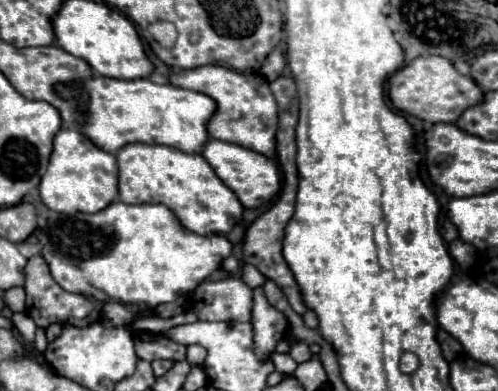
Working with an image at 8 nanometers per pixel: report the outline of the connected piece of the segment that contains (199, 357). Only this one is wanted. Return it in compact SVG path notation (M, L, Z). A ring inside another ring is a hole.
M190 345L188 347L188 361L194 363L194 365L202 365L204 359L206 359L206 349L202 345Z

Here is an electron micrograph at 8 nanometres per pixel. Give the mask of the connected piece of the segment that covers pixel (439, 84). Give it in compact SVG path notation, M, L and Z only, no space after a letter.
M418 57L390 75L388 95L398 111L430 123L454 123L464 109L482 101L482 89L470 79L460 75L444 57Z

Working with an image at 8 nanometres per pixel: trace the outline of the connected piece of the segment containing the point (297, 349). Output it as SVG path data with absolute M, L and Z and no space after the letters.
M300 341L300 343L296 343L296 345L290 349L290 357L292 357L296 363L306 363L306 361L312 359L312 353L310 353L308 345Z

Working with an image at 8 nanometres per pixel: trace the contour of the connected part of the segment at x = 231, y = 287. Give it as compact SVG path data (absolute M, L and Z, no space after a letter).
M238 277L206 281L196 287L188 307L202 321L250 321L252 289Z

